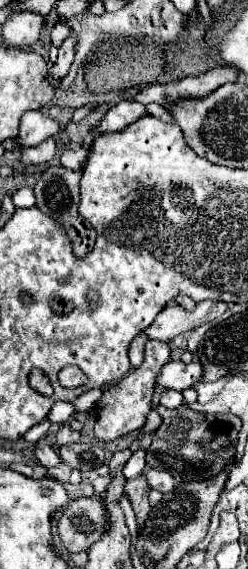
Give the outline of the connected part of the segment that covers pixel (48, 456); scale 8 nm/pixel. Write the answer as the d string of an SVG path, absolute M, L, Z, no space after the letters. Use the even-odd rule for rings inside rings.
M46 441L36 443L36 447L34 447L34 455L36 455L36 459L38 459L46 469L56 467L56 465L60 463L60 457L54 453L54 449L52 449Z

